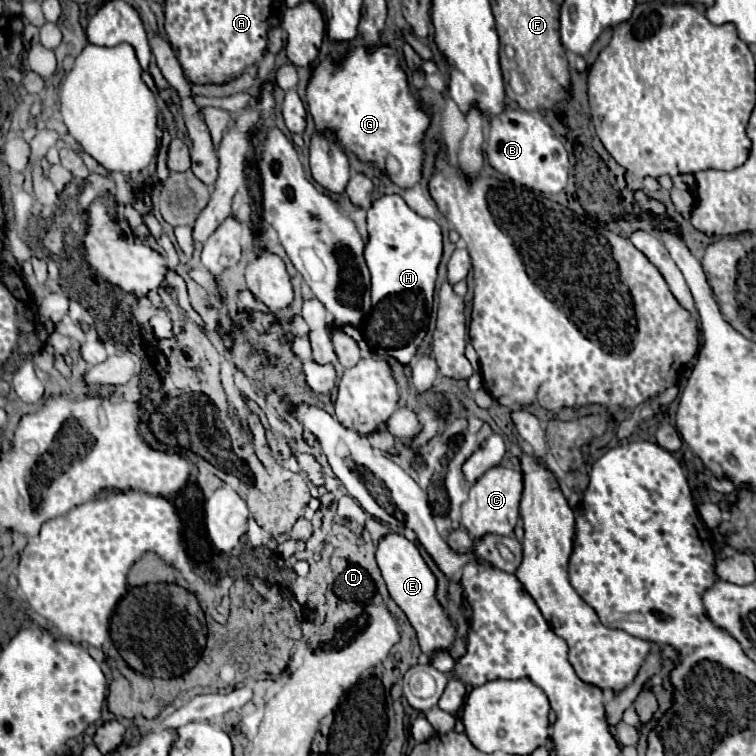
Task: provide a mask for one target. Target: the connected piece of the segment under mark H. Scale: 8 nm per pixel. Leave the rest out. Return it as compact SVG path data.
M385 194L373 202L373 206L367 212L367 228L369 242L365 246L365 260L371 270L371 312L361 324L343 326L343 330L357 344L365 344L371 352L385 354L397 360L399 364L407 366L417 354L429 324L437 266L441 262L441 228L435 220L421 218L419 214L415 214L397 194Z

